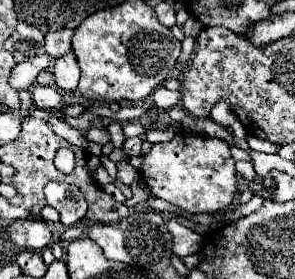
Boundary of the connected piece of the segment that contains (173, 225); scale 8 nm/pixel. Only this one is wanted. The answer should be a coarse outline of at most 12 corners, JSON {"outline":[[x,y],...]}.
{"outline":[[176,218],[166,222],[176,256],[200,252],[202,236]]}

